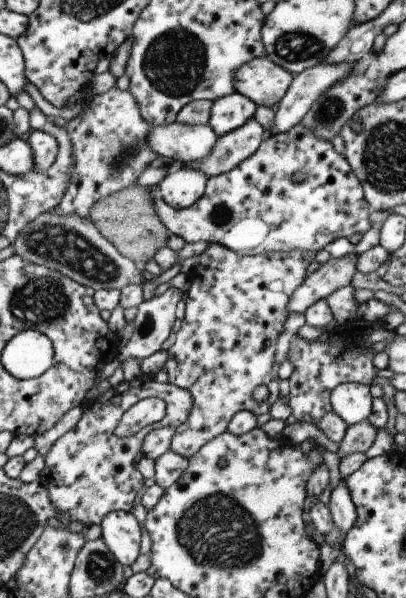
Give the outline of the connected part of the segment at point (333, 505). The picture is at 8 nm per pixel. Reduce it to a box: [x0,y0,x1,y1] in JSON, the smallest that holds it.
[324,478,356,534]

